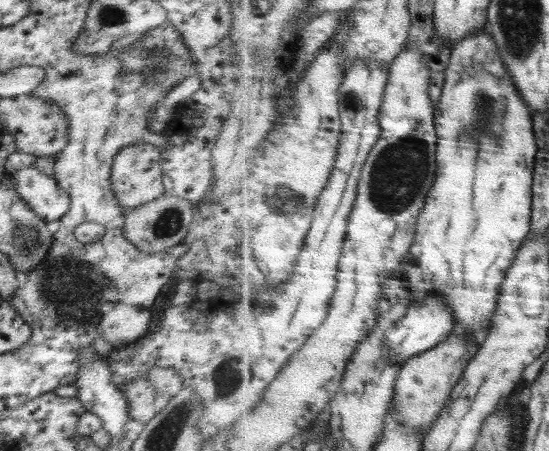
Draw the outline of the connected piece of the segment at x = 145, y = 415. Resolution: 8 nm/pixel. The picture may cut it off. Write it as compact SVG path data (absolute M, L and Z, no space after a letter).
M138 377L122 388L129 405L128 415L142 423L148 423L155 415L154 400L158 397L152 382L147 377Z

